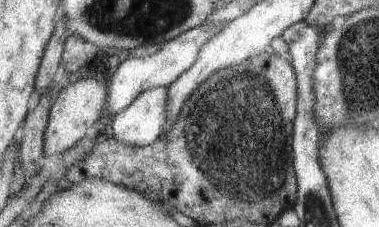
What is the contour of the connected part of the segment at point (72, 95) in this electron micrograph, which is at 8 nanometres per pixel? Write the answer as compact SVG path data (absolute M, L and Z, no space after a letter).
M96 77L80 78L58 94L51 108L50 120L45 132L45 158L69 151L76 142L82 142L90 127L101 123L107 107L108 85Z

